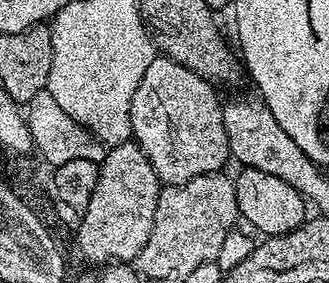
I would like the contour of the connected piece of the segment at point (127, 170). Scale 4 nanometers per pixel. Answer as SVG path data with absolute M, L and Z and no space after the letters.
M128 141L108 150L103 162L99 164L97 185L93 188L93 197L89 205L78 216L79 228L75 231L75 243L79 251L91 263L114 265L138 260L141 249L149 241L153 221L157 213L157 201L161 184L147 154L139 148L138 143Z

